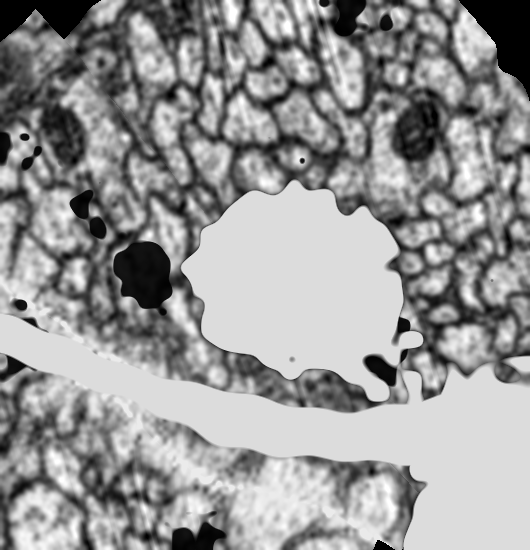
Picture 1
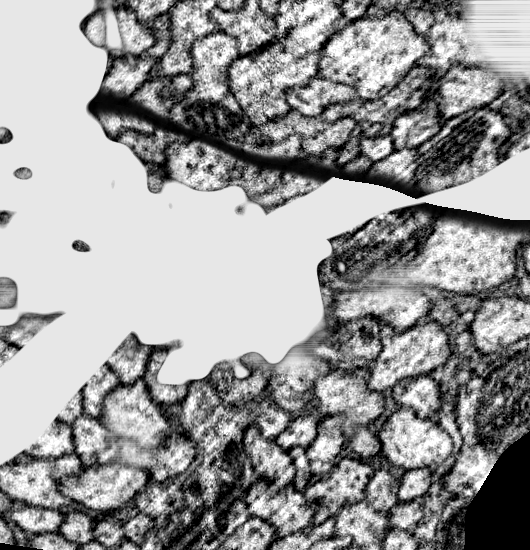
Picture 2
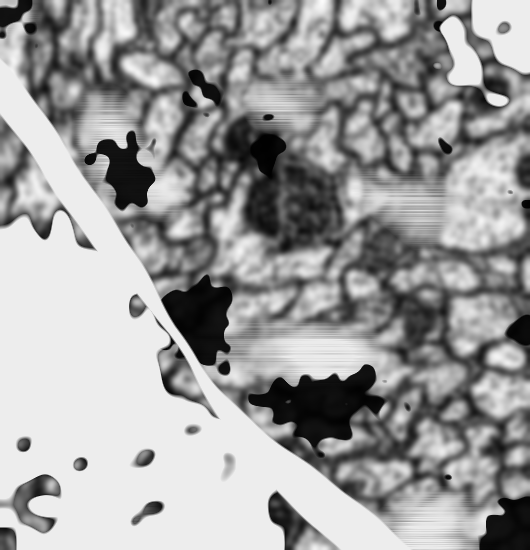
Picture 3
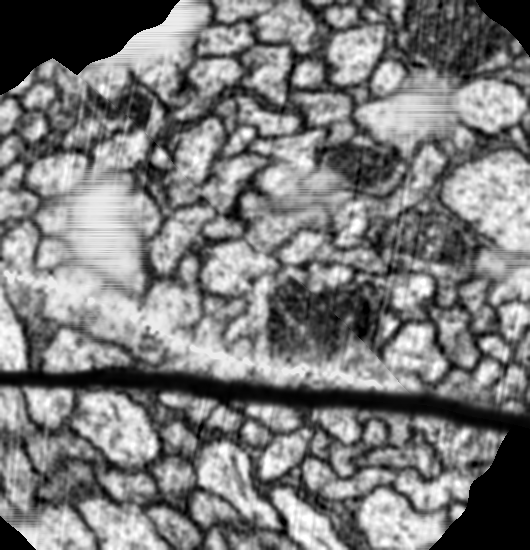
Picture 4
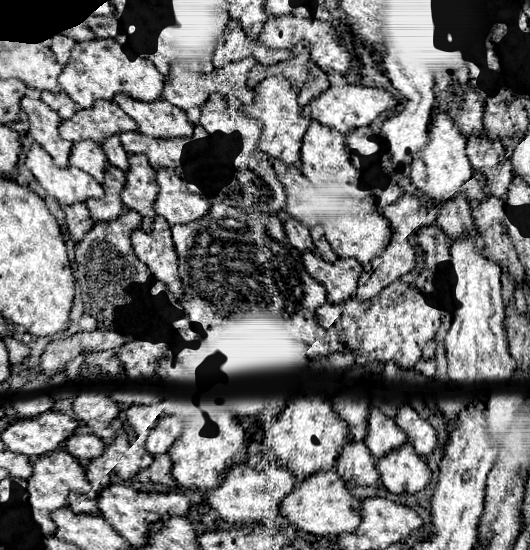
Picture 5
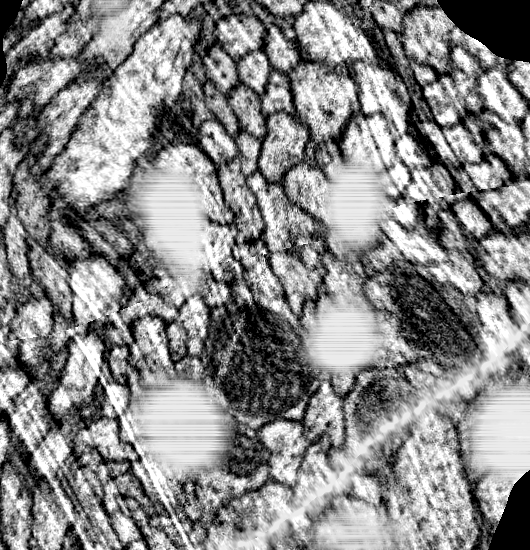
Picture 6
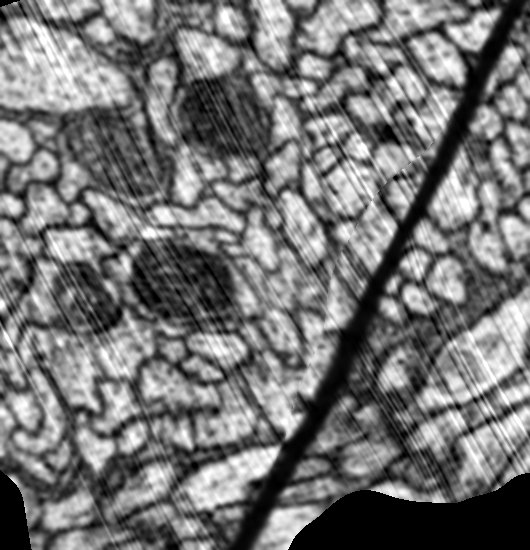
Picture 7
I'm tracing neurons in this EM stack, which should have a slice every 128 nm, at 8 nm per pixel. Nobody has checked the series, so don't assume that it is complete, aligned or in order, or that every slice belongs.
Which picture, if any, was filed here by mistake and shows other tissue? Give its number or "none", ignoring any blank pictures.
none

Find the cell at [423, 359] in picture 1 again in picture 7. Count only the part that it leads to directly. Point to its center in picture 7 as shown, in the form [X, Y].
[229, 21]

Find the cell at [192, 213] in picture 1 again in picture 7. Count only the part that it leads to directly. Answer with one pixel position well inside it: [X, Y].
[257, 241]

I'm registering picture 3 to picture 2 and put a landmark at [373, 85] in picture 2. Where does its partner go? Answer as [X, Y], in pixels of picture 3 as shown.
[376, 39]

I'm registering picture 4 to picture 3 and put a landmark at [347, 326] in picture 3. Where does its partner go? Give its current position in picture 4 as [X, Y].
[281, 214]

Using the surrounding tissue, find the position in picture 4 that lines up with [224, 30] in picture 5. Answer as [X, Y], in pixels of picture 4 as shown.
[449, 453]

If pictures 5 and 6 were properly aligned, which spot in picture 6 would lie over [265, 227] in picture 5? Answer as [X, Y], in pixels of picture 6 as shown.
[209, 381]

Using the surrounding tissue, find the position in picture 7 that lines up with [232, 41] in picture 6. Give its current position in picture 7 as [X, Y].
[453, 305]

